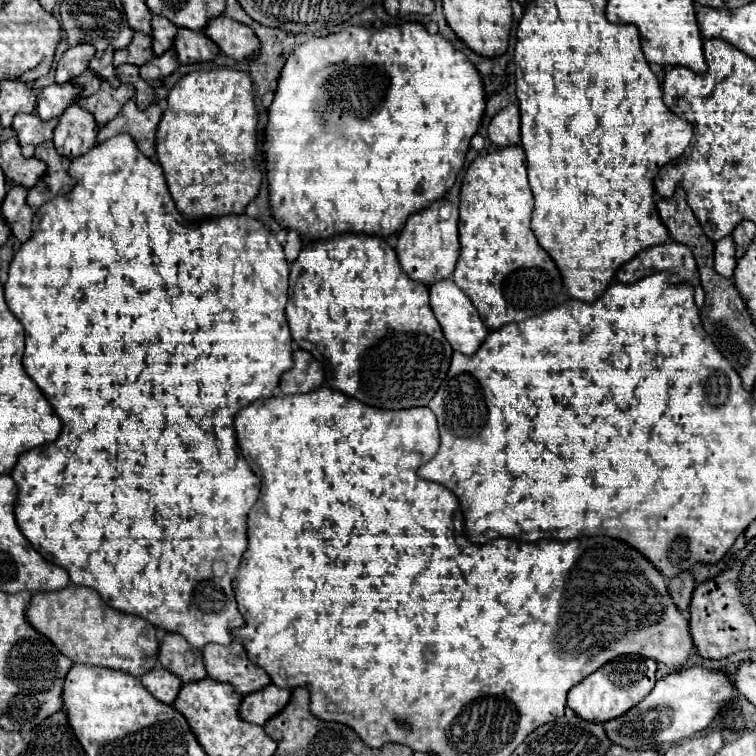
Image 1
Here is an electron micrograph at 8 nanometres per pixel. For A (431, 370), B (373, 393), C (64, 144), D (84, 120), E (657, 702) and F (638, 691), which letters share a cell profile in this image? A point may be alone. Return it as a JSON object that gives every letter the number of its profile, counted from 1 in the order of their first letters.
{"A":1,"B":1,"C":2,"D":2,"E":3,"F":4}

